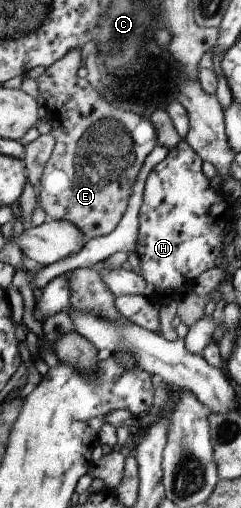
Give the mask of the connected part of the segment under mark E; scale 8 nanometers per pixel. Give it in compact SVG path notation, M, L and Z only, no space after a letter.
M85 47L66 51L50 68L46 68L36 83L38 94L46 101L45 109L50 123L54 146L43 168L37 189L38 205L46 214L46 219L64 220L72 223L85 240L111 233L124 215L130 191L146 155L156 144L156 133L152 123L131 112L122 111L106 103L85 78L77 75L84 63Z

